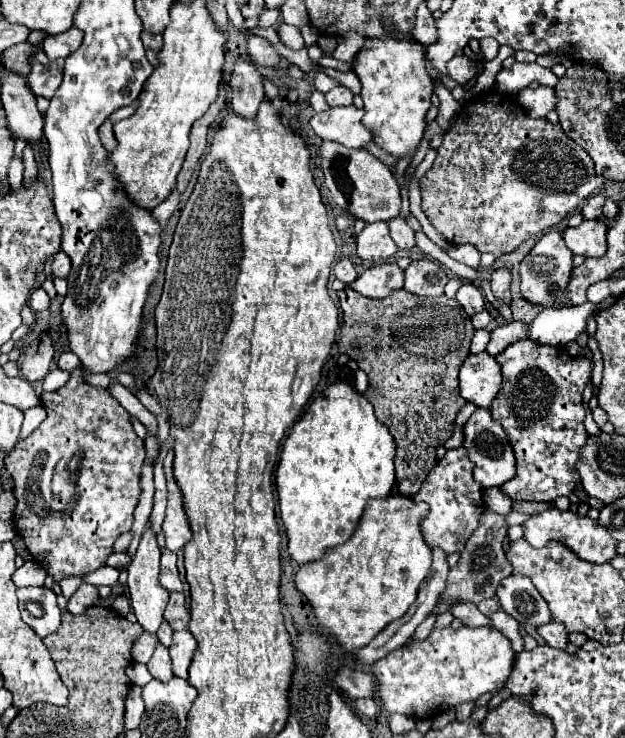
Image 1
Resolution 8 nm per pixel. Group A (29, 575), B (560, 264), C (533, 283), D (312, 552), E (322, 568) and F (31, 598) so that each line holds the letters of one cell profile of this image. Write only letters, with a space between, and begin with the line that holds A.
A
B C
D
E
F

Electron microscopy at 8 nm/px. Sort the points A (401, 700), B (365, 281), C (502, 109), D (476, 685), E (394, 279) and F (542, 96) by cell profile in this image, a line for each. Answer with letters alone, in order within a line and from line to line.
A D
B E
C
F

